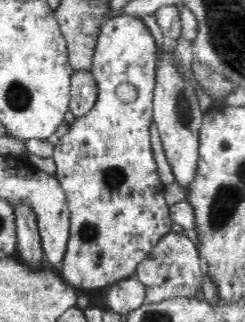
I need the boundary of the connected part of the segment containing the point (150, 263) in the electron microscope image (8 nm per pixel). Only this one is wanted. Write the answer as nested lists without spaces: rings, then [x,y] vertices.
[[[169,232],[155,244],[148,258],[137,266],[134,276],[145,286],[144,303],[156,304],[177,297],[194,297],[202,288],[205,271],[199,249],[190,238],[181,233]]]

